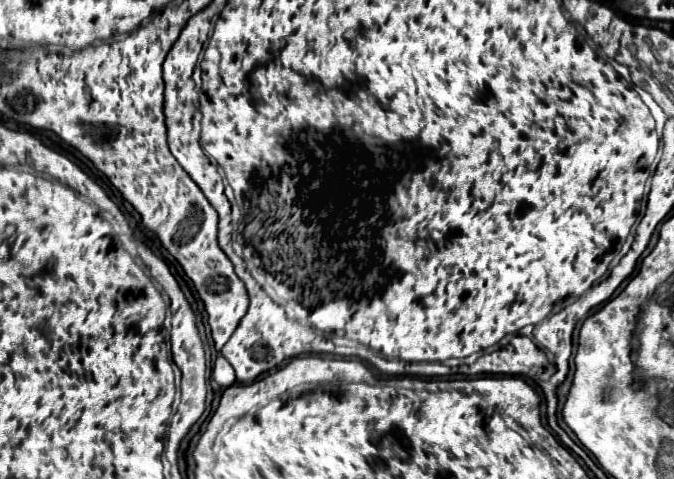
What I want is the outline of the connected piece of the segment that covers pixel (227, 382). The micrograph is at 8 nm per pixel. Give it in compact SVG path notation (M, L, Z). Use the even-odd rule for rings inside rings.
M222 357L216 359L216 365L214 365L214 371L212 371L212 377L218 385L222 387L230 387L236 383L236 377L234 377L234 369L230 367L230 363Z

